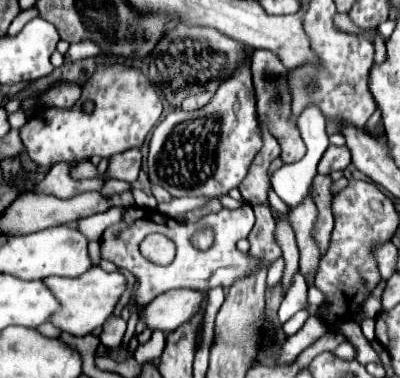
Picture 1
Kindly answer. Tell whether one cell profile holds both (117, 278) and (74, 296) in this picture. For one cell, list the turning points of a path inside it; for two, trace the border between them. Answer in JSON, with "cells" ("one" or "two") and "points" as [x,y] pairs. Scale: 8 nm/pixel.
{"cells":"one","points":[[95,287]]}

